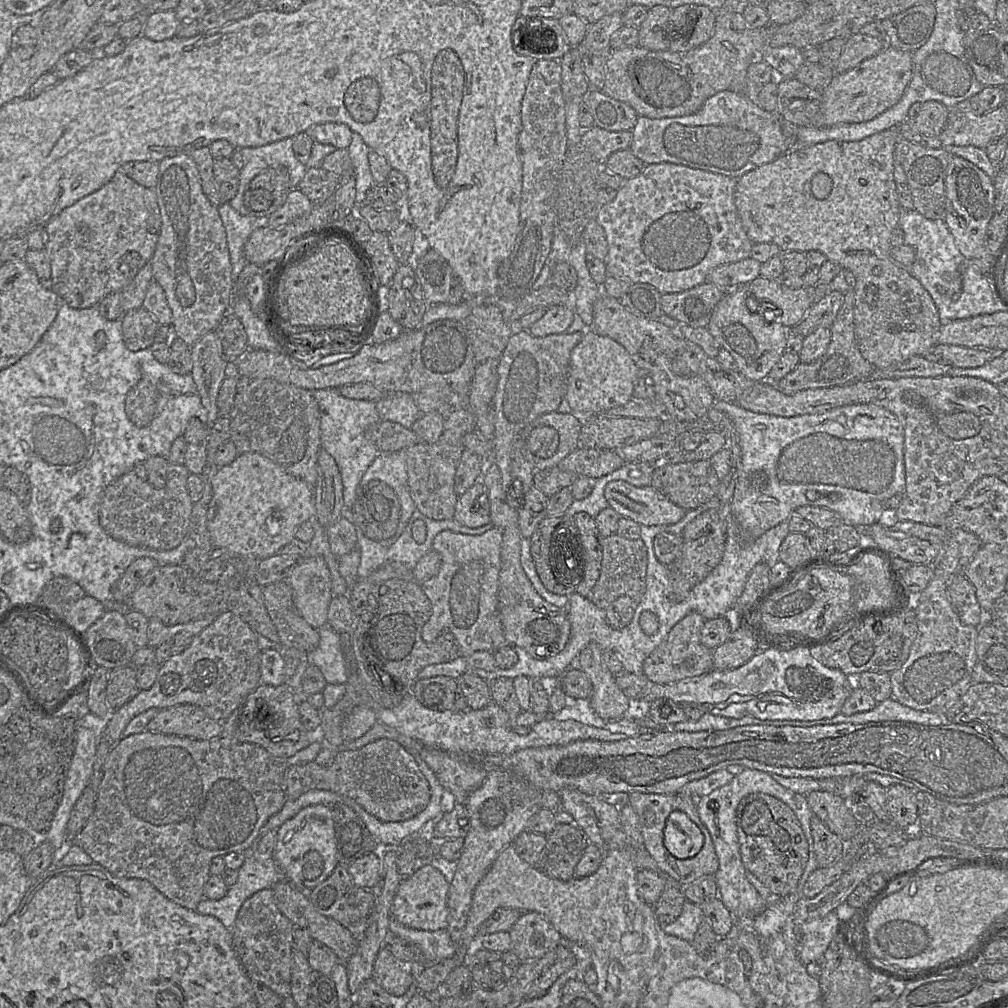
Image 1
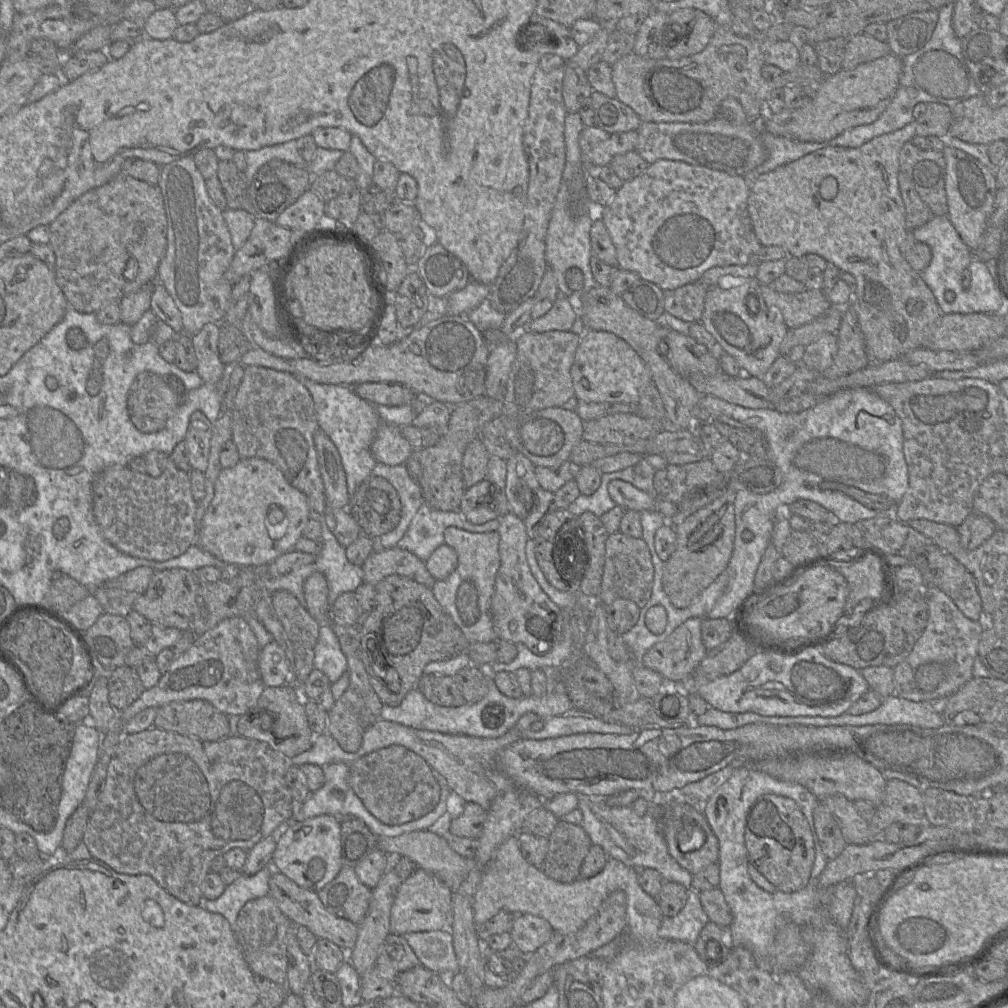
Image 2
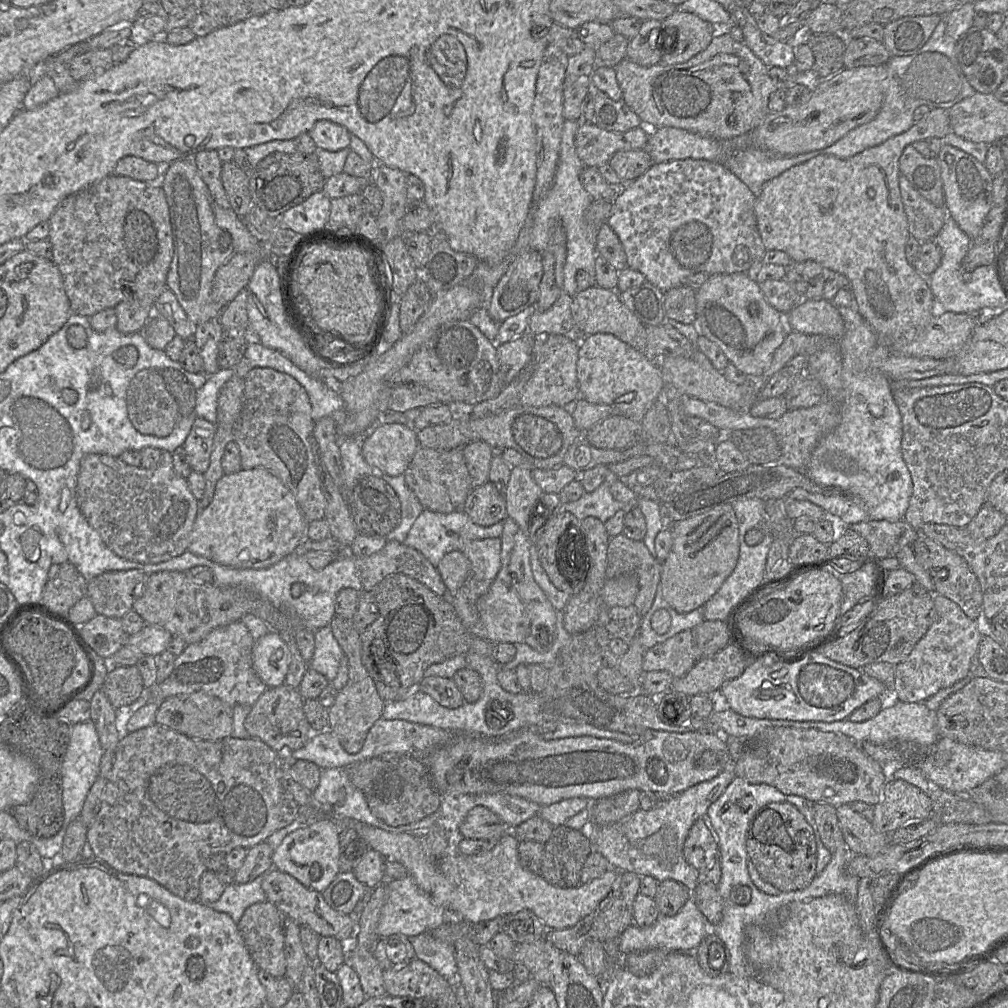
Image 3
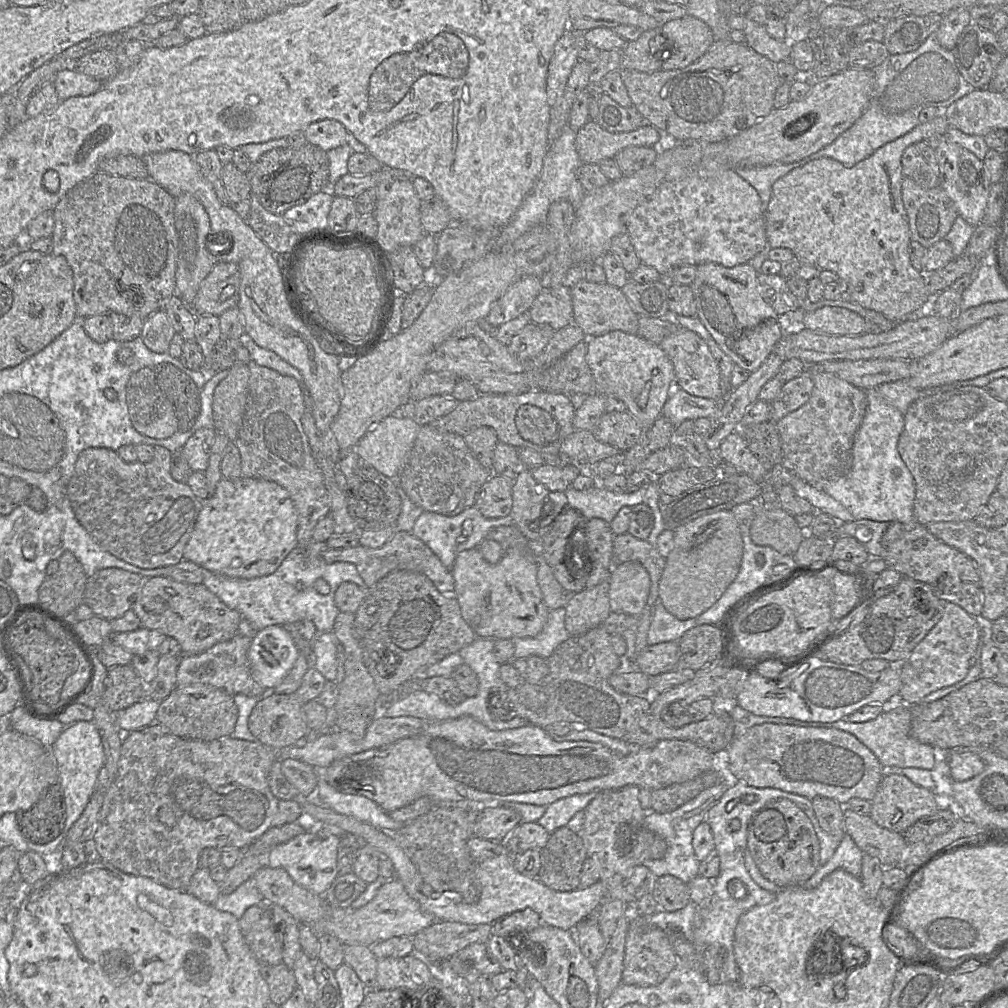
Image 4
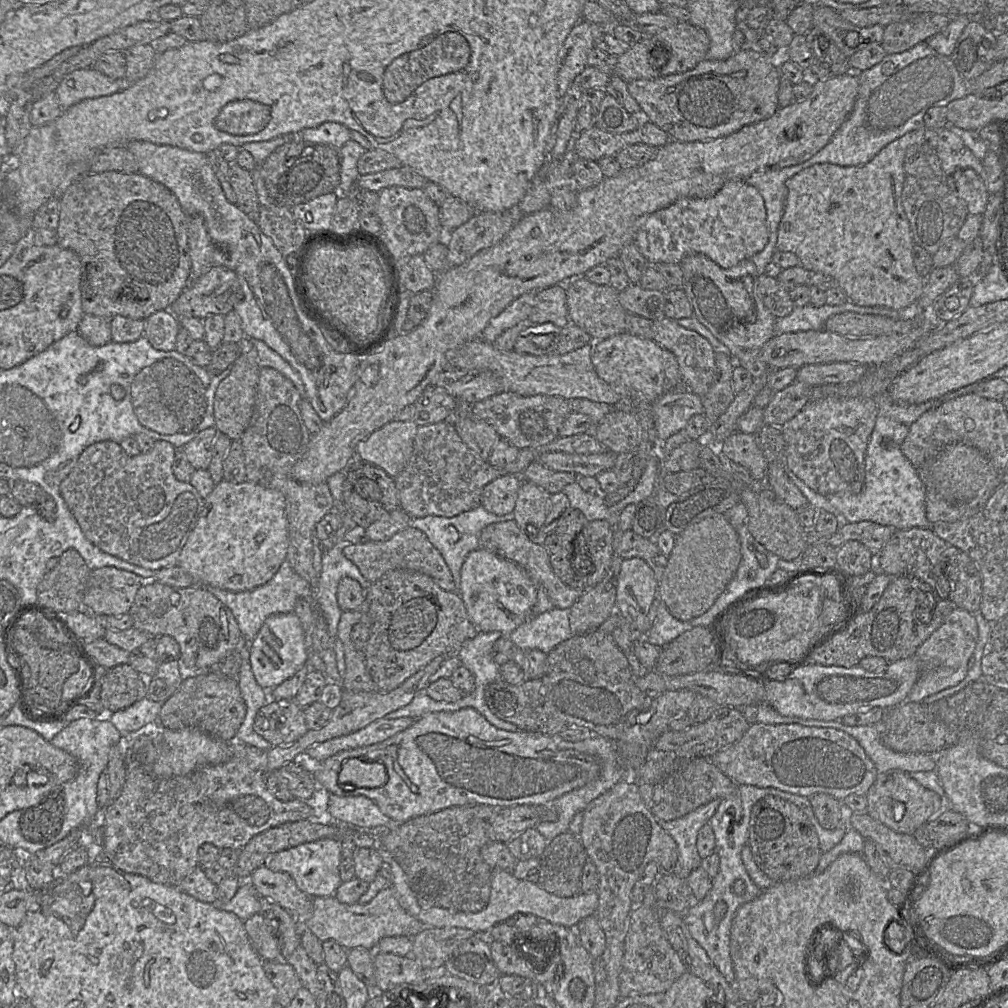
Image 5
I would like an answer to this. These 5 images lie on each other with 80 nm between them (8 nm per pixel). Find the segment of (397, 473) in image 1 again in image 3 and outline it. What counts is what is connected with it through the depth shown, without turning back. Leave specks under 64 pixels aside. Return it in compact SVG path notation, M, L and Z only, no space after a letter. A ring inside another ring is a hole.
M373 470L372 475L384 479L397 493L401 503L401 522L386 535L387 541L404 542L415 520L424 510L416 495L409 489L404 475L389 476L380 471Z

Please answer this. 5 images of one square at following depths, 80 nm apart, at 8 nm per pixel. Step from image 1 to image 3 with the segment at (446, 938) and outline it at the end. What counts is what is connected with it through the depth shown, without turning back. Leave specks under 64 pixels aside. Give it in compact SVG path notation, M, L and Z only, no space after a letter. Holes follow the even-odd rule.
M429 932L408 938L417 959L427 963L452 987L461 983L452 942L436 939Z

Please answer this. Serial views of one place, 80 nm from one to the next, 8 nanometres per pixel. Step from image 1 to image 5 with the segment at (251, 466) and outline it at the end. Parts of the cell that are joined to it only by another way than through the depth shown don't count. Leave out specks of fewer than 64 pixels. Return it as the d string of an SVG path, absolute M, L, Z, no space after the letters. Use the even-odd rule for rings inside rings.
M222 480L204 501L197 524L179 555L178 566L192 576L195 585L210 585L232 592L251 591L270 581L286 560L289 547L283 494L247 480L242 483Z

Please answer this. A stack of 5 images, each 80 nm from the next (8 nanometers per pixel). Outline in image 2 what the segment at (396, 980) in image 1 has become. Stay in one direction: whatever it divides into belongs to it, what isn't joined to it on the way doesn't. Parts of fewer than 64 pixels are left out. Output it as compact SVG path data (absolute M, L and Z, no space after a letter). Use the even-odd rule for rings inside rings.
M389 933L379 950L375 964L381 977L394 983L401 972L418 965L420 962L403 935Z

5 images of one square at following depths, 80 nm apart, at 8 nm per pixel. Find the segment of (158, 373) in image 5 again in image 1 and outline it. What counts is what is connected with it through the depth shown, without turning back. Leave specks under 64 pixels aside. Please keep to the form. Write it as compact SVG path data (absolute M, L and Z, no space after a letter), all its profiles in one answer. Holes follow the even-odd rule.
M140 379L127 394L125 411L129 420L138 427L149 425L157 415L159 393L177 392L164 383L152 384L149 379Z

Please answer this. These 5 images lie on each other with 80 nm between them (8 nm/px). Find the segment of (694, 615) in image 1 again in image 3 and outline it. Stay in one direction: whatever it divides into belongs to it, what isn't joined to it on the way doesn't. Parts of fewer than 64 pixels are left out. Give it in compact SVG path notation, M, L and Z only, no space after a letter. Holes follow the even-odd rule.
M684 630L645 651L644 672L667 671L675 679L683 677L696 663L691 630Z

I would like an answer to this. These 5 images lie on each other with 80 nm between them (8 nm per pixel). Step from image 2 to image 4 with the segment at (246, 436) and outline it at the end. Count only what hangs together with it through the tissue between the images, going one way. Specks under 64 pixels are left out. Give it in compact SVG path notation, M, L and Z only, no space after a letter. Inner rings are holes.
M252 360L247 365L250 368L250 377L246 409L241 428L234 441L241 456L242 477L275 482L289 492L298 514L297 546L308 548L313 542L316 524L330 513L330 497L321 471L310 450L301 421L302 415L306 411L304 391L292 377L281 375L270 368L258 366Z

